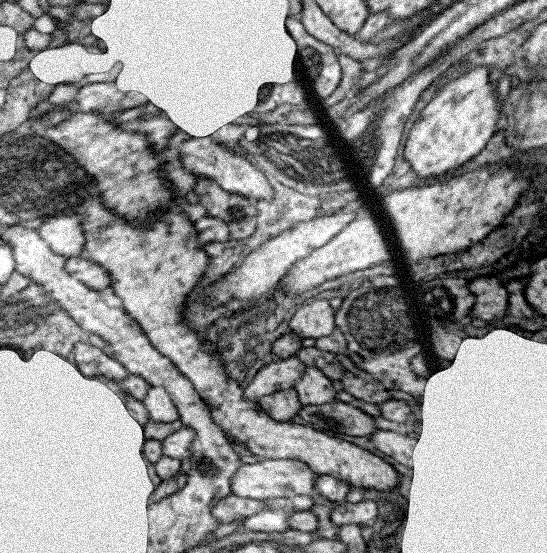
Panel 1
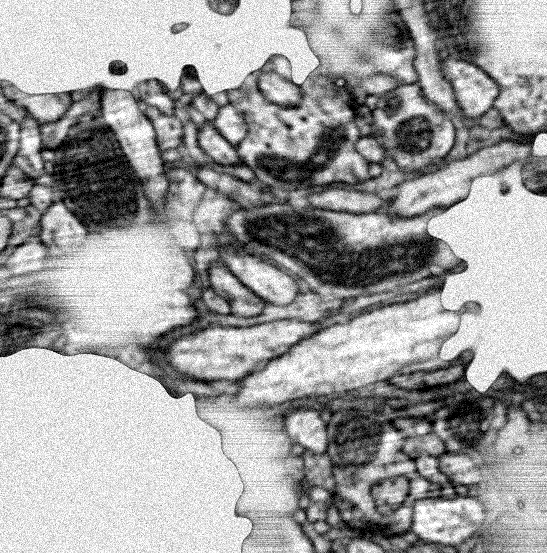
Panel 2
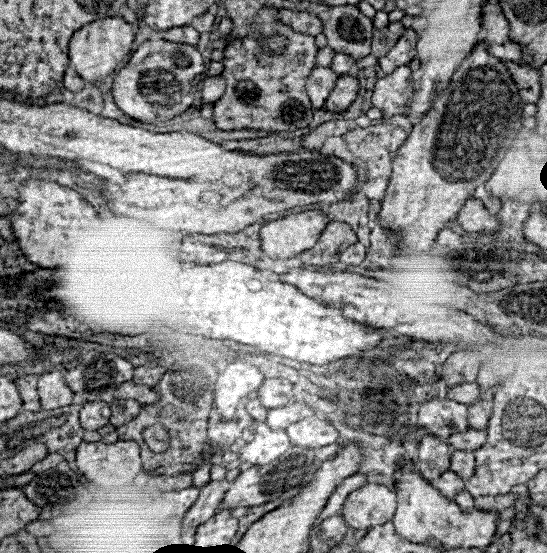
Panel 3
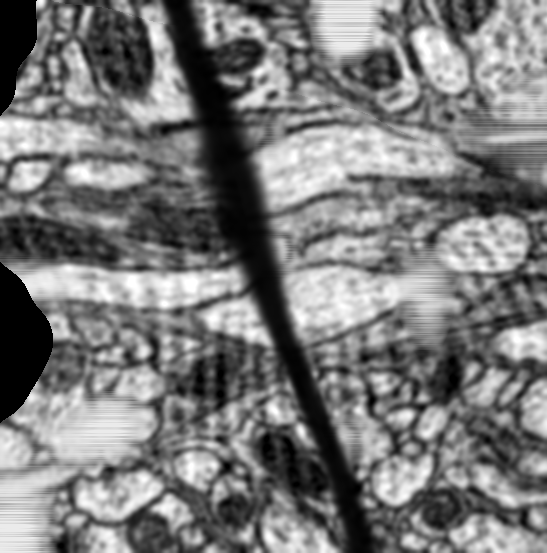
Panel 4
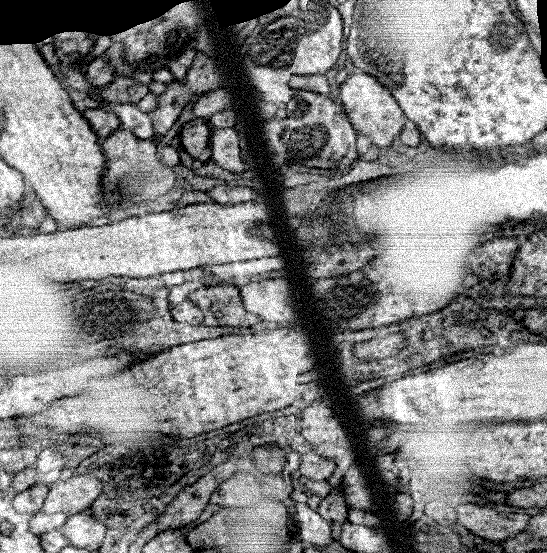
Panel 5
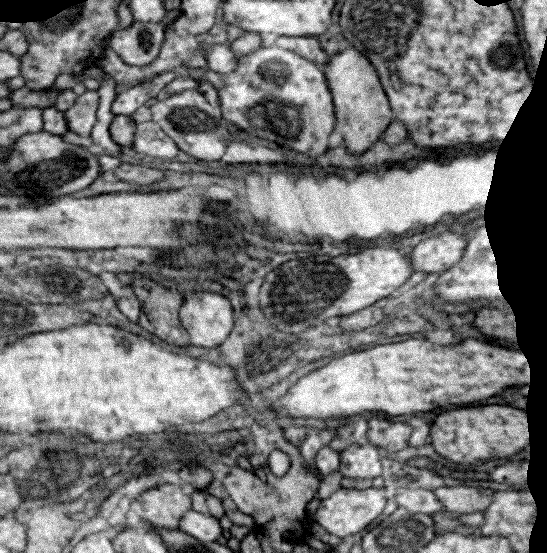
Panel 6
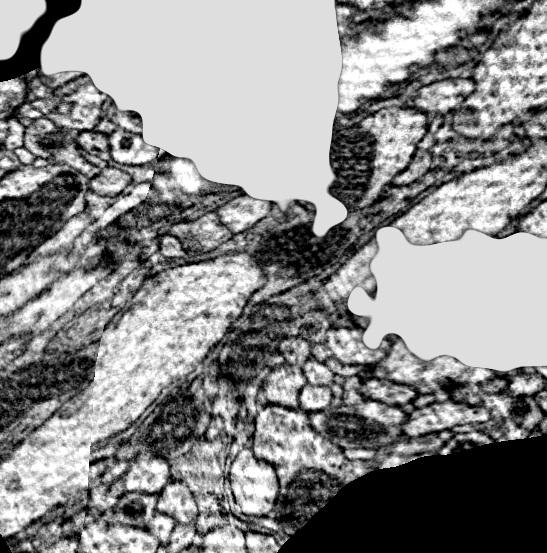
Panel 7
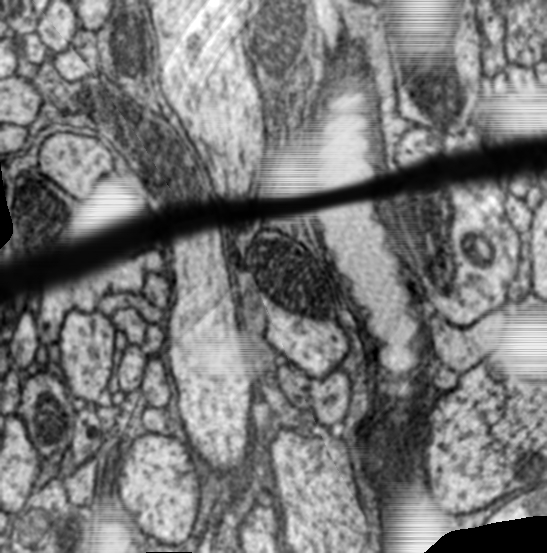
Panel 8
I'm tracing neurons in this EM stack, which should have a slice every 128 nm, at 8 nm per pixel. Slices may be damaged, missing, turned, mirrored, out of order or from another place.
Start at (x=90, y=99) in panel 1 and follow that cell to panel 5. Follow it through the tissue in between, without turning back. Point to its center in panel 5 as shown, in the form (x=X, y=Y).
(x=144, y=180)

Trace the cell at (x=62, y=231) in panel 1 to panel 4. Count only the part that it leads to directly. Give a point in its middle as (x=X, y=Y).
(x=94, y=174)

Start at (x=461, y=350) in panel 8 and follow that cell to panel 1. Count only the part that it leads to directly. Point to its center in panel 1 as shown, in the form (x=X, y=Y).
(x=342, y=5)

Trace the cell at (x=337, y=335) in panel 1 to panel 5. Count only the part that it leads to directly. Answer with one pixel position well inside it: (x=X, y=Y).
(x=312, y=466)

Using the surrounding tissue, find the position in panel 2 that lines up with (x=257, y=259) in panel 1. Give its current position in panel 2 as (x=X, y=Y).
(x=253, y=340)

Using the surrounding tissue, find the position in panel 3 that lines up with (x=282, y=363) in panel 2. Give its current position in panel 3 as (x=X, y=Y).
(x=278, y=305)

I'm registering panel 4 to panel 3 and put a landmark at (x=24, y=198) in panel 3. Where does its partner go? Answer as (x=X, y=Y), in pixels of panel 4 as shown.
(x=530, y=217)

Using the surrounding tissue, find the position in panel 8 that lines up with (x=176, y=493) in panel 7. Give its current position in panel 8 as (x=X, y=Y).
(x=74, y=35)

